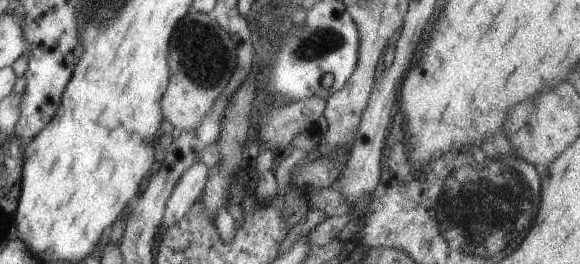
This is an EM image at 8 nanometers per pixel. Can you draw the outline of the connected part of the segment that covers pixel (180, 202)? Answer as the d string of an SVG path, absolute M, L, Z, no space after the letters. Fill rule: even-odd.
M202 163L192 164L182 172L166 200L163 214L157 227L157 235L162 235L174 222L186 213L203 190L208 168Z

